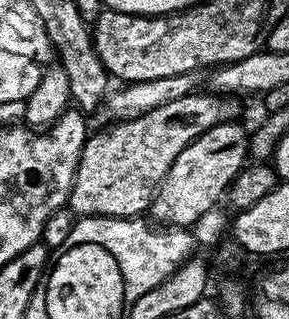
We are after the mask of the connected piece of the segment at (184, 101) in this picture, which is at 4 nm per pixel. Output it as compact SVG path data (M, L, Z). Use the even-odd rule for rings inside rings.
M195 91L190 93L186 97L180 99L172 99L172 103L164 103L160 107L156 107L152 111L148 111L144 115L139 117L132 117L128 121L118 121L114 123L111 129L106 129L103 133L94 133L86 141L86 146L80 149L78 153L78 170L74 176L74 182L72 183L72 191L70 192L70 200L68 202L68 208L71 213L78 217L137 217L141 218L143 214L149 210L150 200L153 199L154 193L160 187L162 180L168 175L168 171L172 167L172 163L176 163L176 155L180 155L180 151L184 151L184 147L188 147L188 143L195 141L200 135L204 135L204 131L208 131L212 127L216 127L221 121L238 121L240 115L238 115L237 100L231 99L229 96L211 95L209 92L202 93L203 91Z

